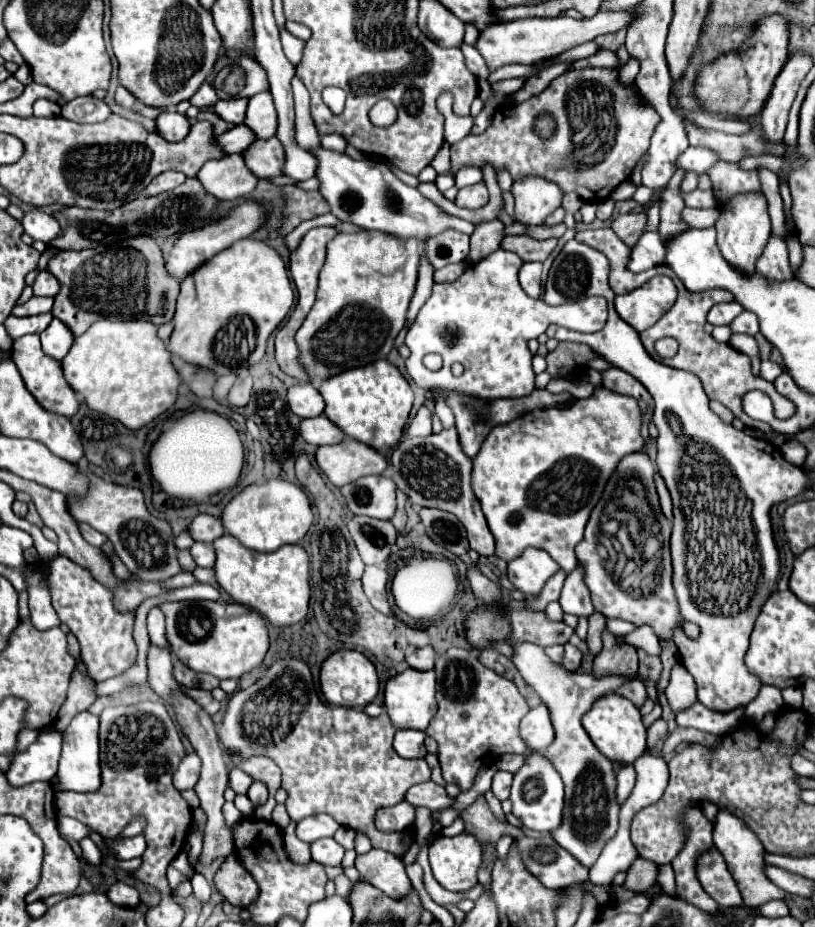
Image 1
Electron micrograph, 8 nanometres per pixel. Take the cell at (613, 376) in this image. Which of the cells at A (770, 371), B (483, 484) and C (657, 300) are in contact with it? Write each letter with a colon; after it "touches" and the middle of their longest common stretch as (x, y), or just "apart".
A: apart
B: touches (619, 392)
C: apart

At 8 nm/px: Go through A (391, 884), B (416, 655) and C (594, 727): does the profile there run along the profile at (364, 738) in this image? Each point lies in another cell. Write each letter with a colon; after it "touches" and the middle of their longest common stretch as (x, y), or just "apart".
A: touches (387, 850)
B: apart
C: apart

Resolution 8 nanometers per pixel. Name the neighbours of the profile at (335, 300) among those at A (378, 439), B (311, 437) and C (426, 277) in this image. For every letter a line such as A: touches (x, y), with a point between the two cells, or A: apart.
A: touches (351, 369)
B: apart
C: touches (414, 292)

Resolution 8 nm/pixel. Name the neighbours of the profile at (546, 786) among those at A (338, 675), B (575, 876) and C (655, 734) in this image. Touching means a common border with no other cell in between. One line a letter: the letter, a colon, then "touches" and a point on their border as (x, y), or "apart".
A: apart
B: touches (540, 833)
C: apart

